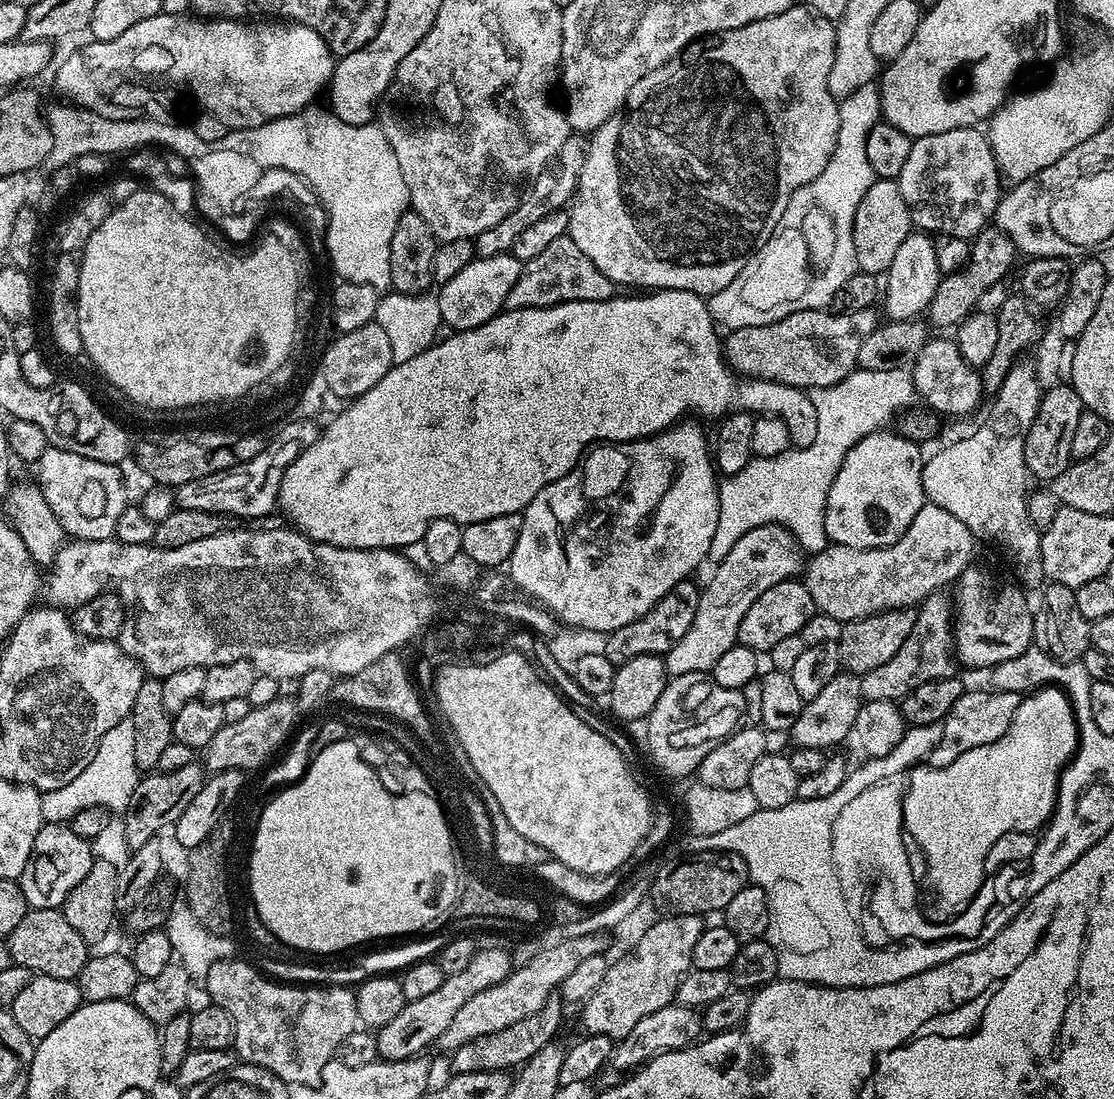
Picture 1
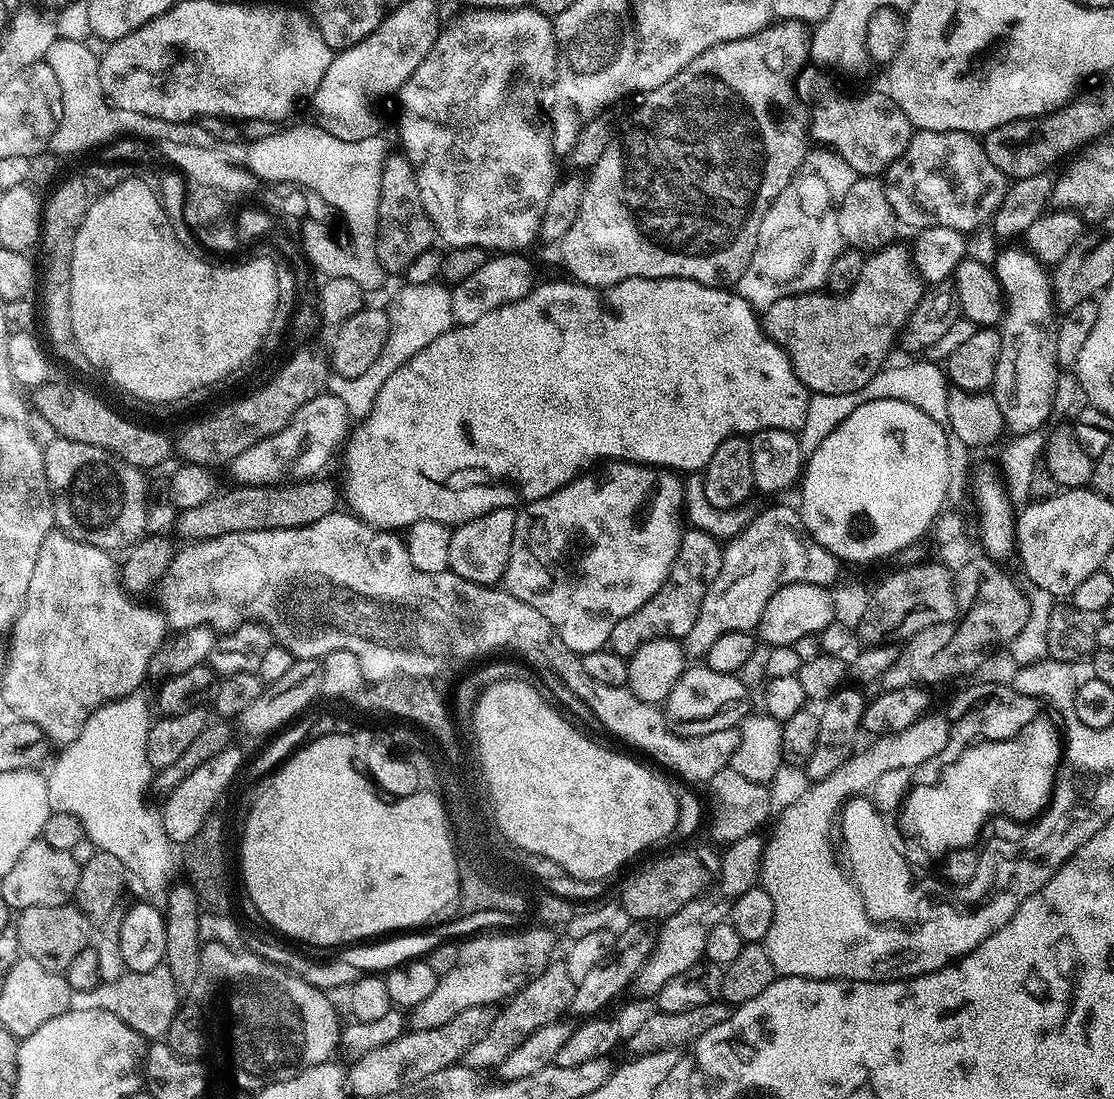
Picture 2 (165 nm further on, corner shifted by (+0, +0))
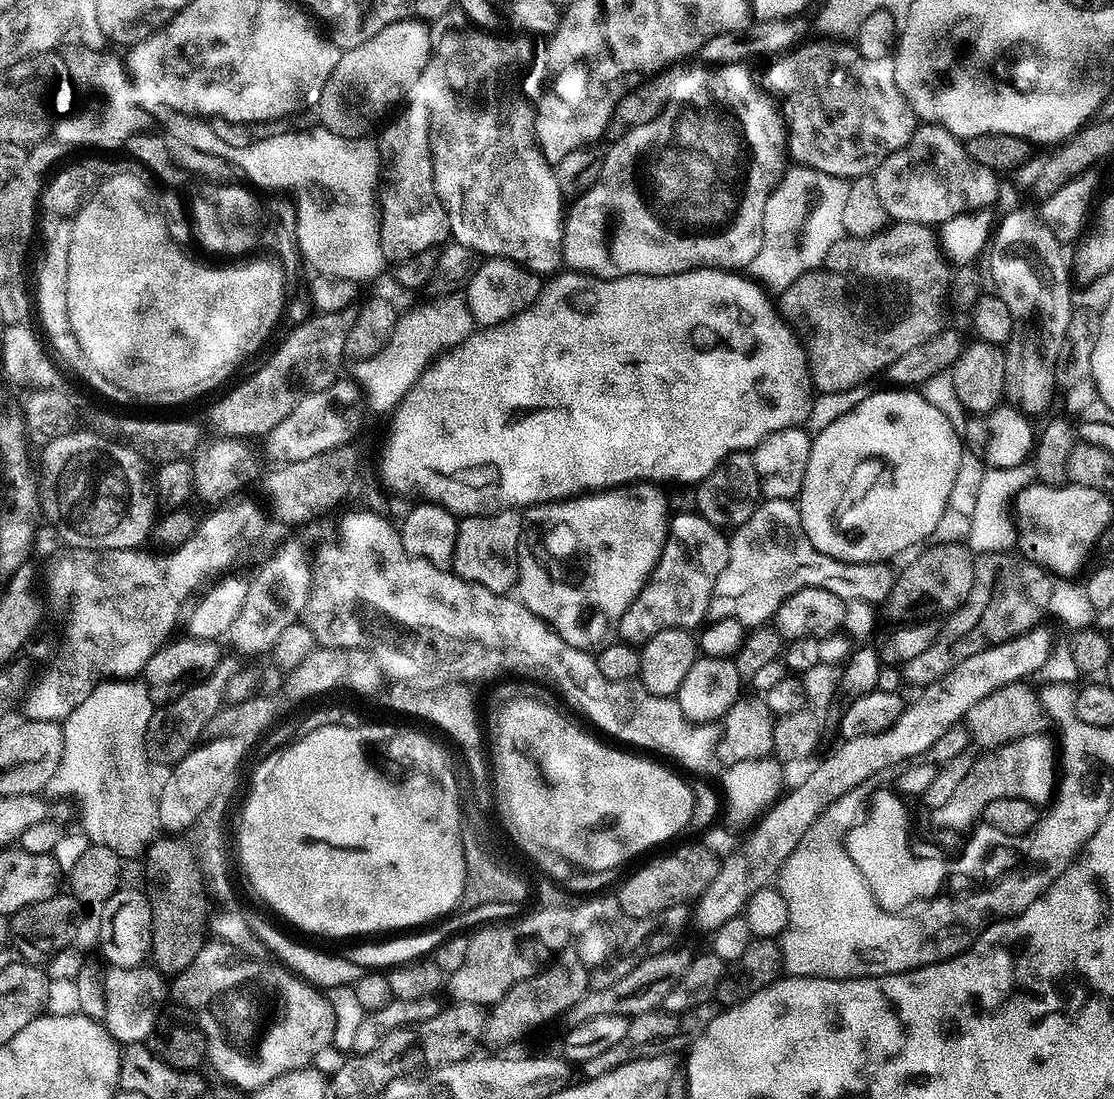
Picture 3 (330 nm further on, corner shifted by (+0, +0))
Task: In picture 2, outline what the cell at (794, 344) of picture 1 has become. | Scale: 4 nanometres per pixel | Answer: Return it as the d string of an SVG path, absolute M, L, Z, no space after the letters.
M893 242L867 257L870 262L870 276L862 276L864 282L857 282L854 290L843 297L825 294L823 291L804 293L801 296L787 296L774 306L763 309L762 327L765 336L788 355L794 374L808 387L812 394L850 394L861 392L885 367L888 351L897 343L904 323L920 304L926 288L918 279L912 267L910 248L907 243Z

